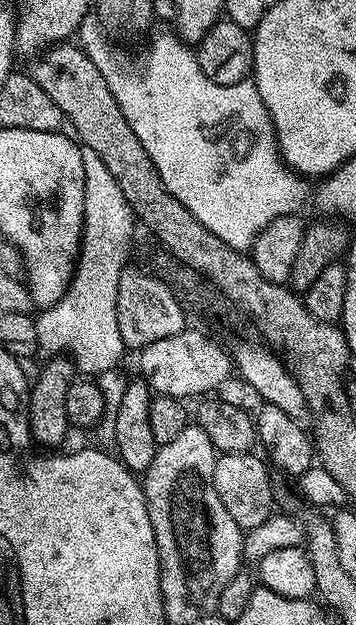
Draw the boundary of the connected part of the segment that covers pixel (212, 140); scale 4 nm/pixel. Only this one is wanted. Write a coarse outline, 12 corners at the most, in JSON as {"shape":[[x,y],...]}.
{"shape":[[80,46],[163,185],[231,249],[298,214],[256,83],[194,48]]}

